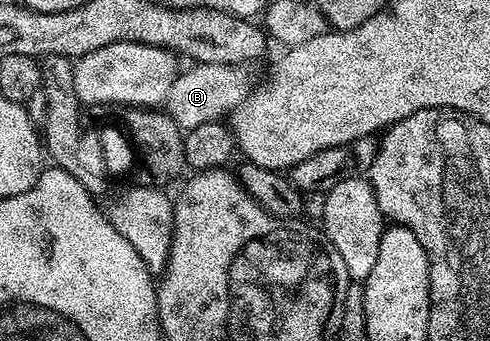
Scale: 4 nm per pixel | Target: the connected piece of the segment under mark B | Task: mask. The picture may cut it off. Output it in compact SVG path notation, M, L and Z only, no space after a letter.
M197 63L190 71L182 70L171 85L171 93L165 98L164 110L185 133L194 130L197 125L224 120L249 96L249 69L243 63Z

